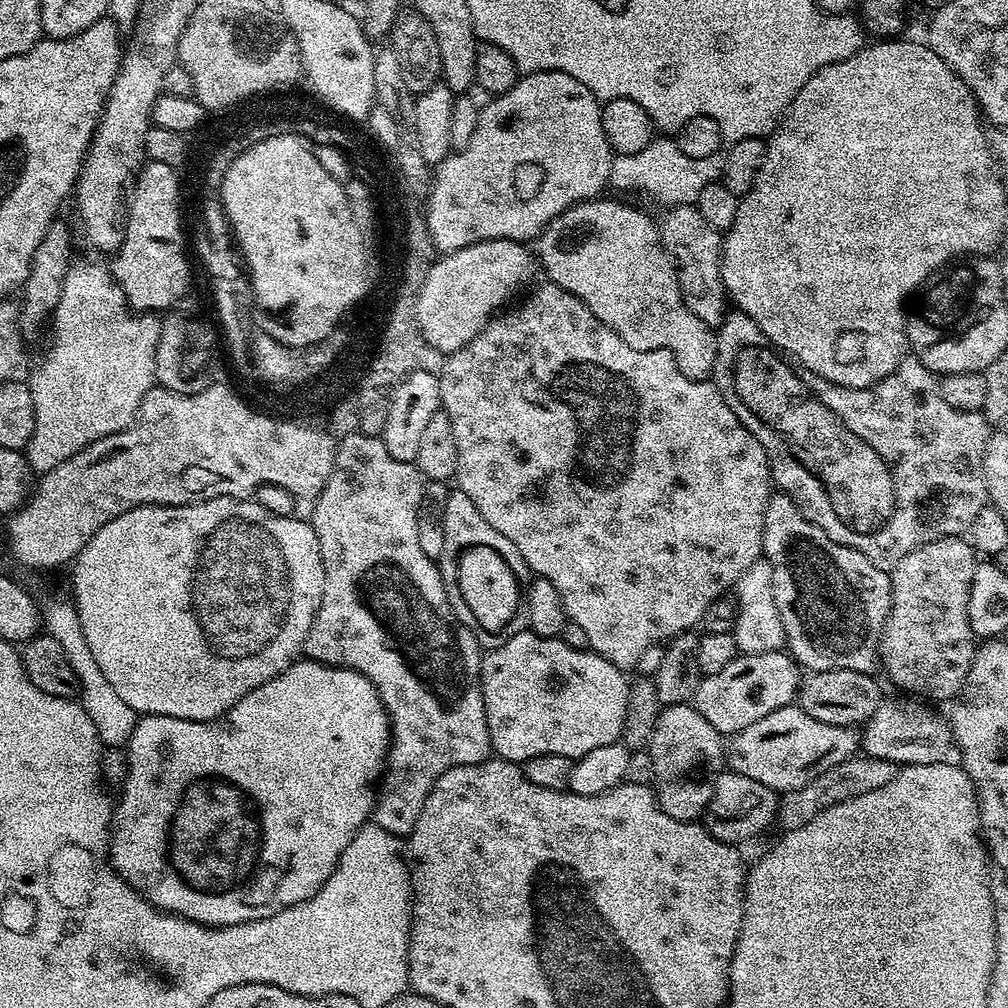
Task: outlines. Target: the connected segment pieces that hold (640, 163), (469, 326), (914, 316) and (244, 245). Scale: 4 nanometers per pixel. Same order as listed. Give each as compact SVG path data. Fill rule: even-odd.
M657 137L634 154L615 155L609 185L613 189L640 191L667 207L695 204L703 187L715 183L723 175L724 166L723 151L708 158L689 158L682 153L677 141Z
M483 240L435 261L415 301L418 326L429 349L437 348L443 354L457 352L486 327L523 284L533 283L534 256L524 248L519 240Z
M962 256L934 270L920 283L920 287L911 297L904 321L904 333L908 335L909 345L913 349L930 348L936 342L946 342L946 338L954 338L958 334L958 328L964 328L964 316L972 316L972 305L976 303L975 291L979 289L980 282L976 264L980 263L982 256Z
M287 134L274 136L250 146L226 172L225 182L221 186L221 194L224 201L225 214L228 216L228 223L231 225L231 235L240 243L240 252L248 263L248 272L253 286L255 296L255 307L260 307L264 313L260 316L259 327L263 332L272 336L278 342L287 347L304 348L319 343L326 339L335 330L335 326L344 320L344 304L352 304L356 296L366 285L364 277L368 275L368 262L364 258L364 252L360 252L360 235L356 228L352 228L352 219L348 213L351 211L348 205L344 184L336 180L322 168L321 162L316 157L315 151L300 136Z

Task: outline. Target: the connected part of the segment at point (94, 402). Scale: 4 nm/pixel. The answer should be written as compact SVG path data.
M76 264L69 267L62 286L62 298L50 317L52 345L32 372L30 387L34 398L34 434L26 455L33 473L43 474L62 466L66 458L74 458L78 450L95 440L129 428L140 411L142 398L157 387L155 351L158 347L161 317L137 314L129 308L128 300L112 279L109 269L100 264Z

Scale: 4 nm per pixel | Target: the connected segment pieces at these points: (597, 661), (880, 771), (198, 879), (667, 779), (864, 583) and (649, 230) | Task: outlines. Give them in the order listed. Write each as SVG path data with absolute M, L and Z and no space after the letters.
M525 630L514 634L502 646L489 648L483 653L480 662L480 689L484 699L484 709L486 710L486 722L490 730L490 742L492 751L501 760L510 760L513 762L523 762L530 758L538 758L538 754L562 754L570 758L573 762L580 757L590 754L590 750L598 750L598 746L610 746L617 743L622 736L622 726L626 718L626 698L628 697L628 685L630 683L625 669L614 666L606 658L602 658L598 653L584 649L575 649L568 646L566 642L555 636L539 636L530 630Z
M867 754L851 756L846 762L838 762L838 766L826 770L826 774L820 774L811 779L806 786L783 793L781 805L777 811L778 822L783 825L782 828L785 831L804 826L822 809L828 809L838 802L846 802L850 798L858 798L858 794L870 794L870 790L879 790L882 786L886 786L886 782L894 782L897 771L897 765L882 758L874 758Z
M307 658L297 659L286 670L282 670L282 674L270 678L270 682L262 682L262 686L250 690L246 698L234 702L232 709L216 720L141 715L126 745L128 776L119 789L120 801L115 801L112 814L108 846L112 868L157 910L207 924L210 928L225 928L231 924L270 918L270 914L278 914L298 902L306 902L306 898L318 894L326 878L334 874L338 858L342 858L342 850L350 846L361 826L369 823L391 739L388 711L384 709L376 687L365 676L349 668L331 668L328 664Z
M691 703L672 704L665 705L661 709L646 751L651 759L651 785L656 801L670 817L678 818L679 821L692 822L703 815L713 796L714 782L711 780L721 771L724 764L726 746L722 740L724 740L723 735L715 730L706 718L702 717L695 705Z
M774 494L768 499L762 556L774 570L774 602L778 602L787 651L797 665L808 672L841 668L875 673L880 658L880 638L892 605L891 575L871 564L857 548L834 542L821 528L814 526L814 522L807 520L786 494Z
M597 198L595 200L584 200L580 204L573 204L558 218L554 218L544 228L538 237L538 245L540 244L540 256L538 252L538 264L544 267L544 272L549 281L557 284L562 290L566 290L570 294L577 296L586 306L590 306L590 310L598 317L598 319L610 326L610 330L614 330L614 334L618 334L622 338L622 342L626 342L629 346L634 346L634 350L666 350L674 358L674 362L678 362L678 370L682 370L682 374L686 374L686 378L691 380L708 380L716 370L716 332L709 328L706 322L702 322L702 318L698 318L698 314L694 314L686 306L684 295L680 289L680 278L676 271L676 265L673 264L668 252L664 248L664 243L660 240L660 229L657 221L651 220L646 213L640 208L635 208L632 204L623 204L620 200L604 200L605 198Z

